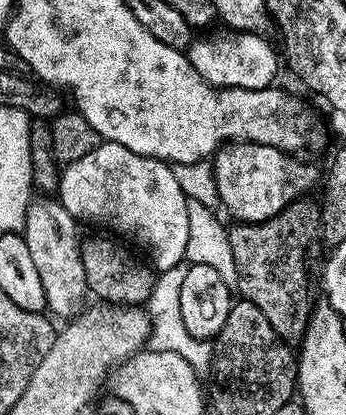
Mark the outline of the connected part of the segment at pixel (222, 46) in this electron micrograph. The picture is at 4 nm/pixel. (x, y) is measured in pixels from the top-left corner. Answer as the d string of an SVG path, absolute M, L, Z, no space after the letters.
M223 30L213 36L193 39L192 45L186 49L190 66L206 78L206 82L214 88L245 88L258 90L273 87L276 71L282 65L281 57L272 49L272 44L259 32L238 32Z

